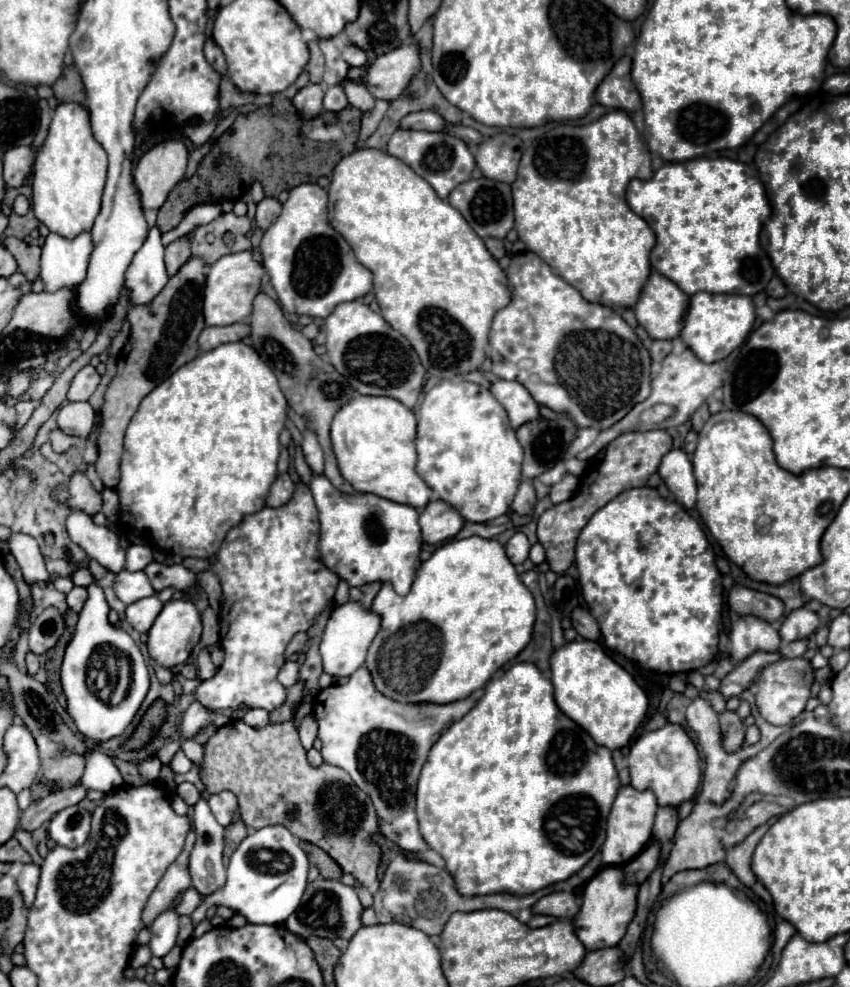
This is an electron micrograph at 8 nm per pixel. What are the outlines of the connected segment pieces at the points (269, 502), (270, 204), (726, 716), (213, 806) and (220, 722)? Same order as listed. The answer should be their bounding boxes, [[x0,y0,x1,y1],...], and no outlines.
[[266,474,294,508],[254,198,282,230],[720,710,744,752],[208,792,236,826],[182,702,231,740]]

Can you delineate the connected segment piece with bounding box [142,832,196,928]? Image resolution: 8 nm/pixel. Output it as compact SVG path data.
M190 832L186 836L186 844L184 850L180 852L180 856L174 860L174 864L168 866L166 874L162 876L162 880L158 882L156 890L150 894L144 912L142 912L142 924L148 928L164 910L172 908L172 902L178 894L186 892L186 888L192 886L190 880L190 872L188 872L188 858L190 858L190 850L194 846L196 834Z

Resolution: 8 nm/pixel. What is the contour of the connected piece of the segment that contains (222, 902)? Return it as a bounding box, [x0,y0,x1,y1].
[192,824,308,926]

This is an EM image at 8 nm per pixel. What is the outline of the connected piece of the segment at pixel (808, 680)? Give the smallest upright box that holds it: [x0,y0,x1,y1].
[756,658,814,726]

